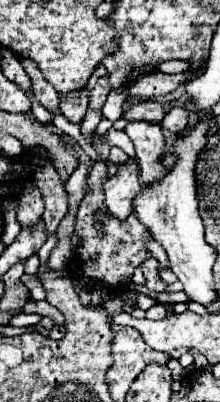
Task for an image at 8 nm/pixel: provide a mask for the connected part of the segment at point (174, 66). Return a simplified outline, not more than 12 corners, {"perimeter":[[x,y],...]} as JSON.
{"perimeter":[[165,61],[159,65],[163,73],[187,73],[189,63]]}

